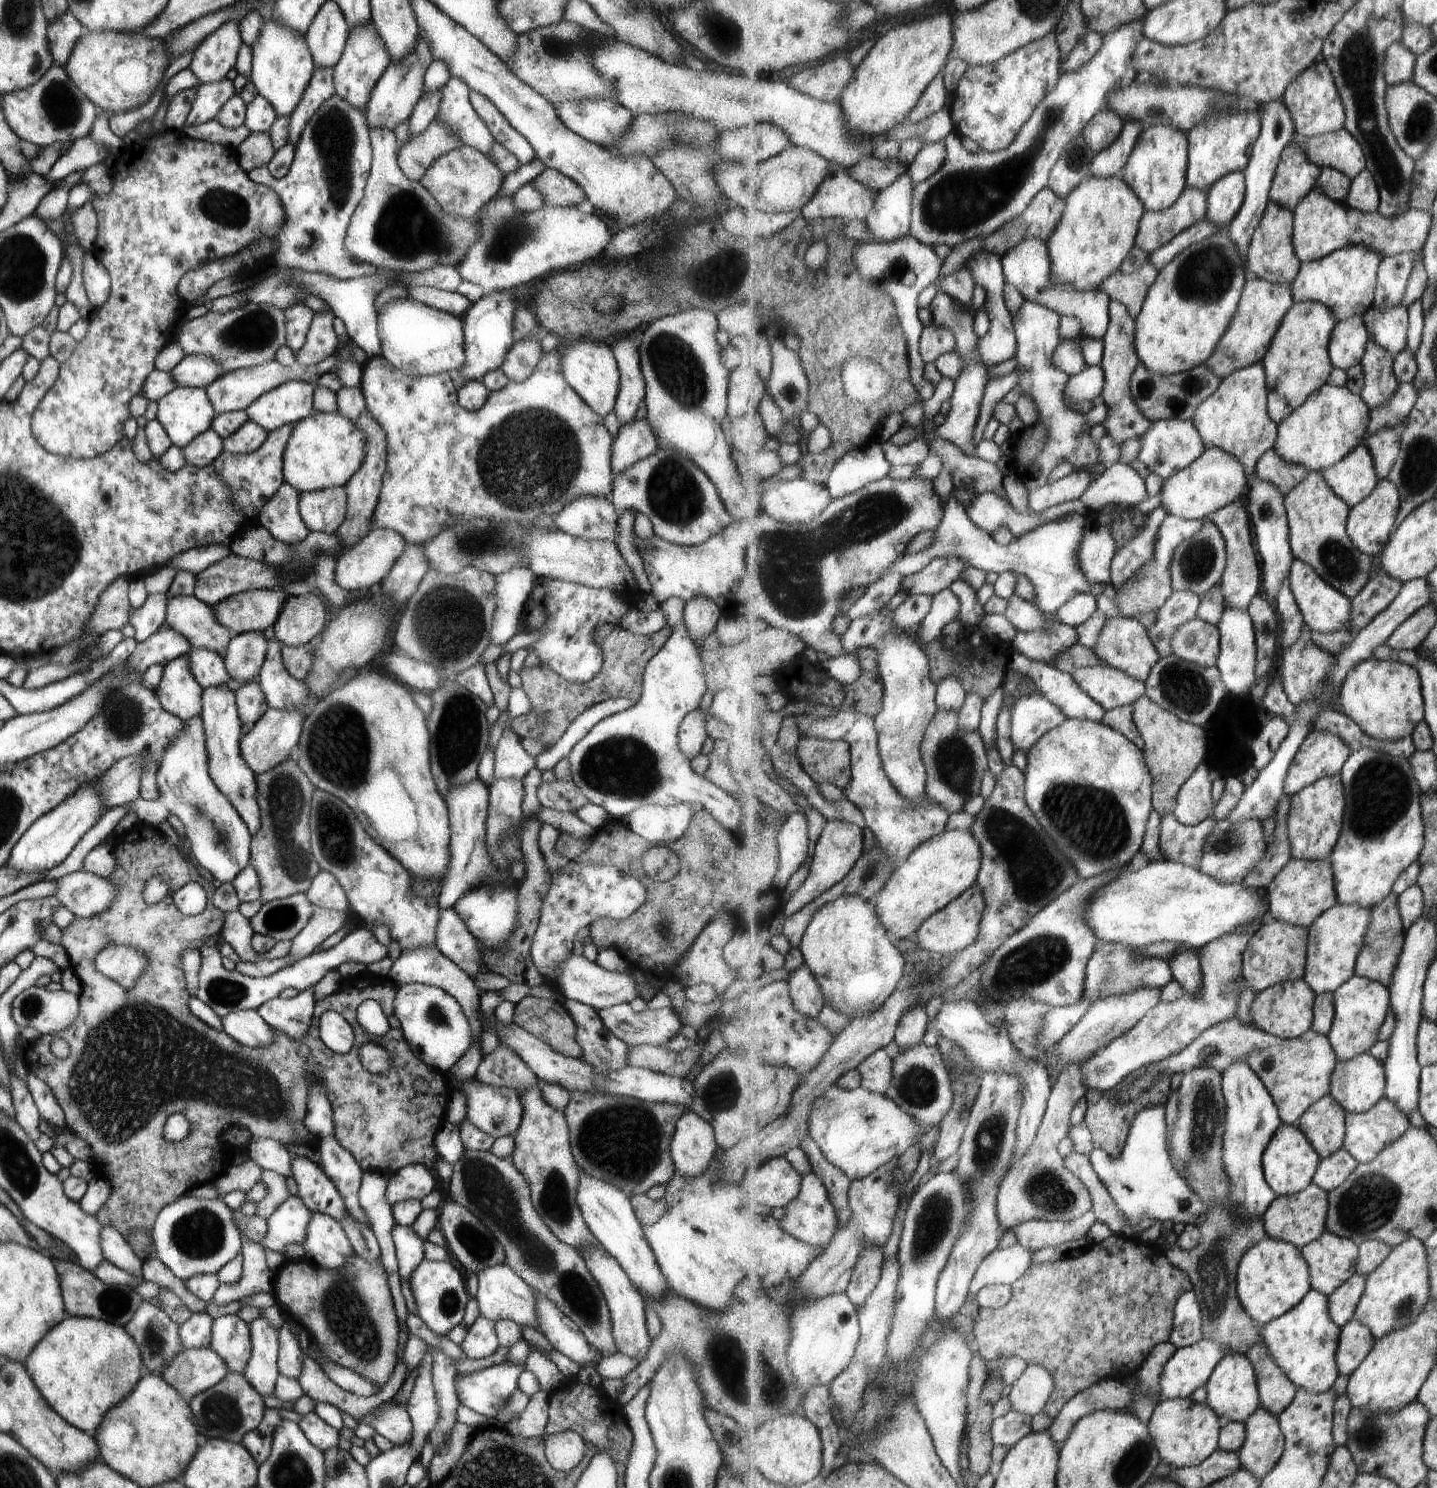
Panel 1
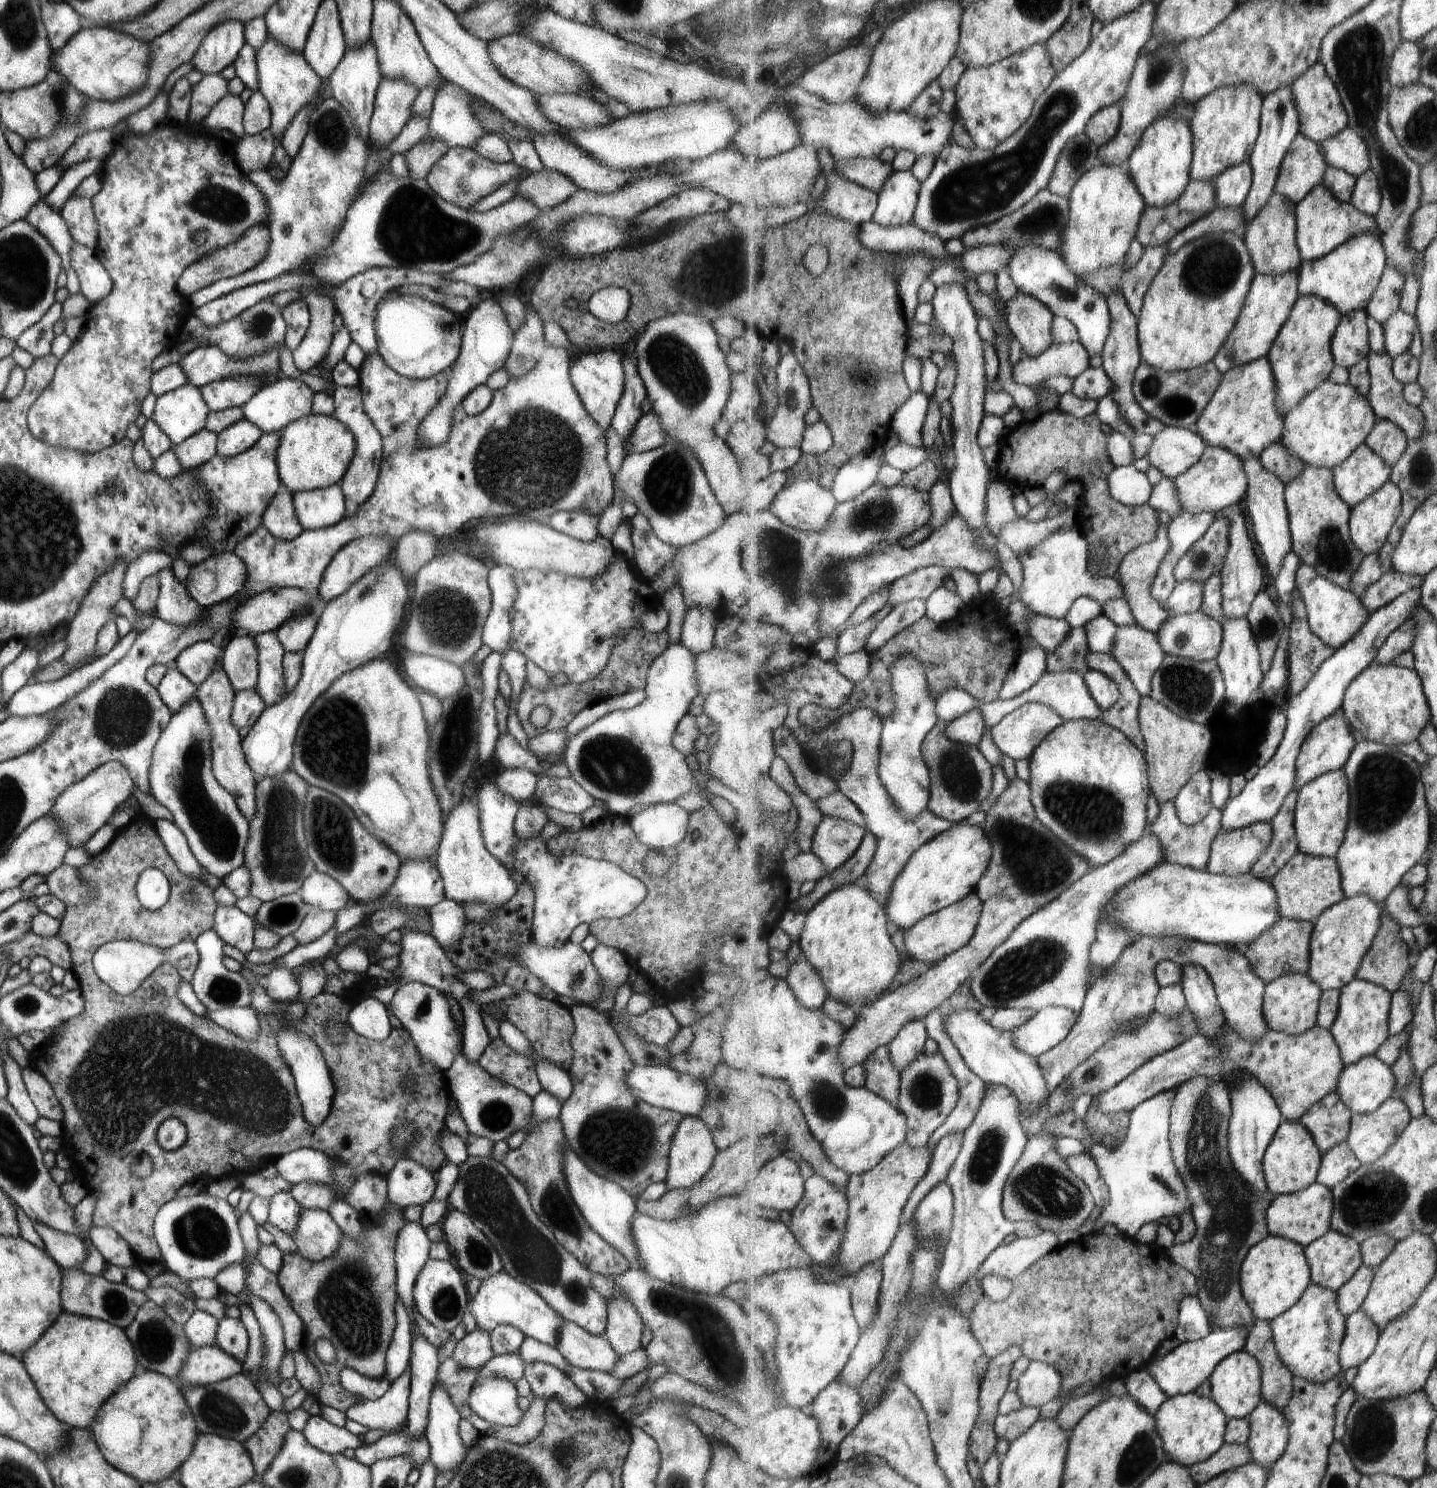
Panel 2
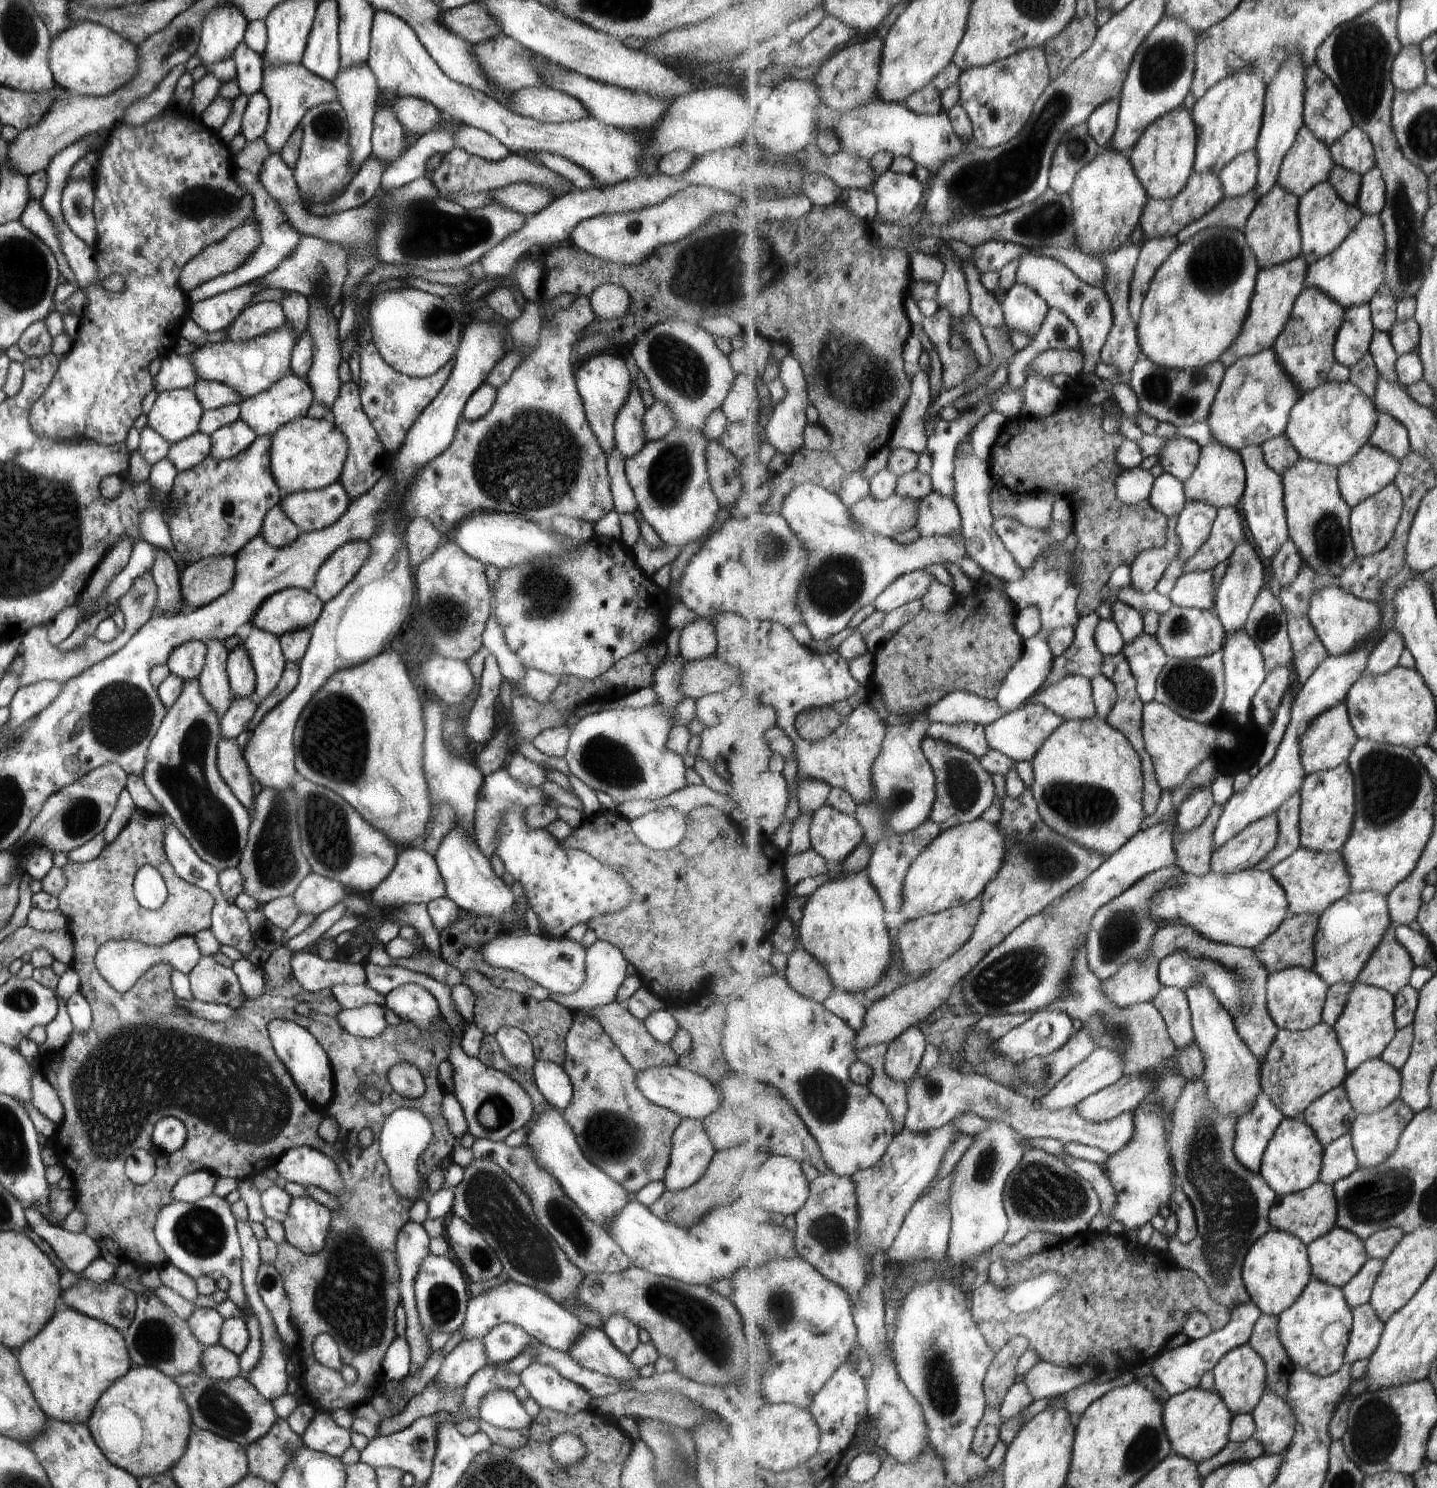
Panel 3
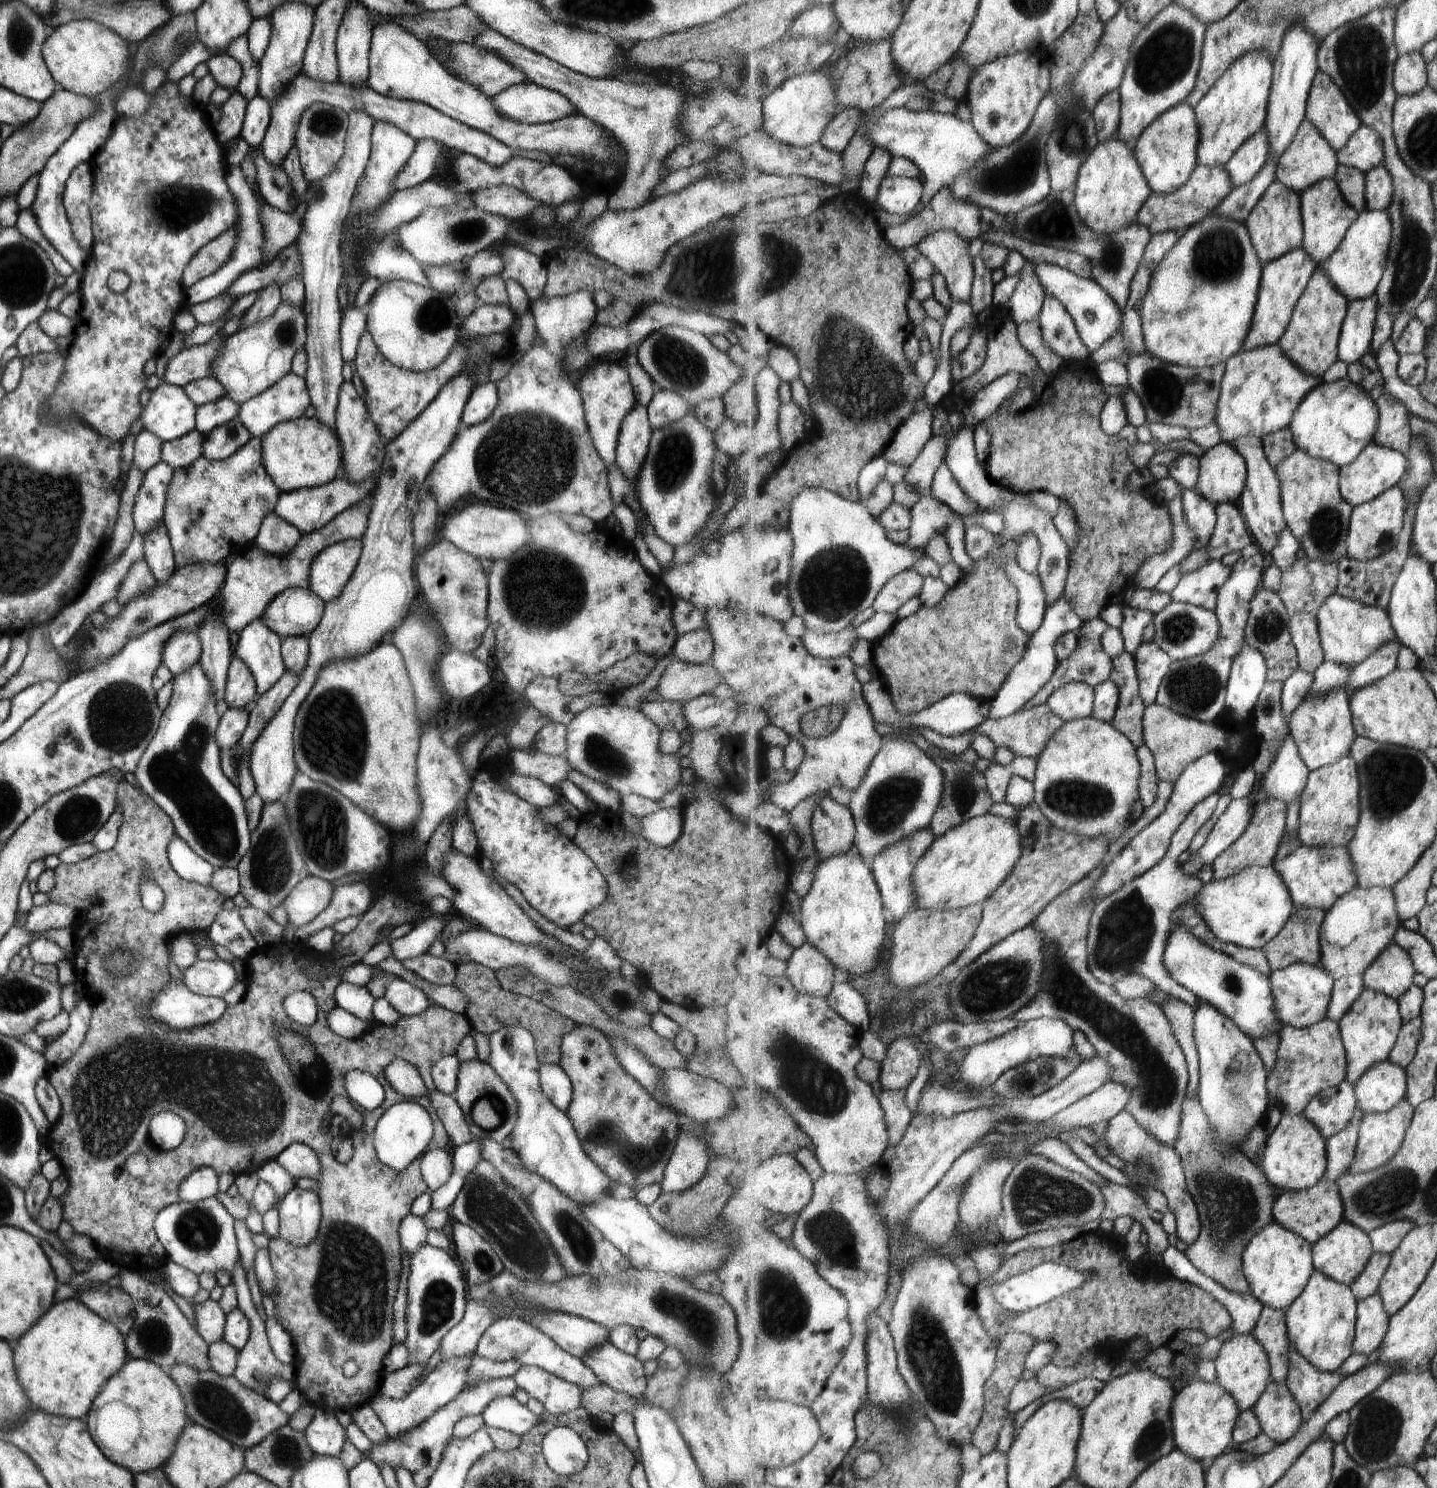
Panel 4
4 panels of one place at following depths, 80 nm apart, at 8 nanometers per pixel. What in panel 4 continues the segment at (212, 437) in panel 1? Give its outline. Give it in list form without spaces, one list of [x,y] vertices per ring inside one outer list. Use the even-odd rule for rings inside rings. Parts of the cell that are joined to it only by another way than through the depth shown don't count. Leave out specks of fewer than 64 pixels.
[[[195,430],[174,440],[162,441],[159,461],[165,462],[171,469],[185,468],[195,458],[201,457],[201,444],[203,444],[203,435]]]

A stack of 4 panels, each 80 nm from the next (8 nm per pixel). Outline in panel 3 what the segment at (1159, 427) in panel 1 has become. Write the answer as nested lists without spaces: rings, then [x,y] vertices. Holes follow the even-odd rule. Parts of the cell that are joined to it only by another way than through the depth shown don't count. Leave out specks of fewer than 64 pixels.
[[[1173,435],[1157,455],[1165,475],[1173,475],[1182,483],[1188,481],[1200,461],[1202,446],[1189,438]]]

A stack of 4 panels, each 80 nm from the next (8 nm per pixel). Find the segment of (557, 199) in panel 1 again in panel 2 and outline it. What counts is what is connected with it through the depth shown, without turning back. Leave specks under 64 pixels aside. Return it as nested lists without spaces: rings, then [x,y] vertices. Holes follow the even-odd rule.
[[[543,167],[522,178],[514,195],[523,195],[537,209],[544,211],[566,201],[577,189],[578,186],[563,173]]]

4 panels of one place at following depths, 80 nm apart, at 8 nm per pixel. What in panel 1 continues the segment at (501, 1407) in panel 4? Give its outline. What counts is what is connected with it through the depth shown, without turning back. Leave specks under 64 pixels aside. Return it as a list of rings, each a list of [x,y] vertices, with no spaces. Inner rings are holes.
[[[501,1361],[475,1372],[455,1375],[454,1388],[460,1406],[462,1408],[470,1408],[473,1412],[482,1414],[491,1421],[497,1409],[508,1399],[511,1392],[515,1390],[517,1377],[524,1369],[524,1362],[513,1364],[511,1361]]]

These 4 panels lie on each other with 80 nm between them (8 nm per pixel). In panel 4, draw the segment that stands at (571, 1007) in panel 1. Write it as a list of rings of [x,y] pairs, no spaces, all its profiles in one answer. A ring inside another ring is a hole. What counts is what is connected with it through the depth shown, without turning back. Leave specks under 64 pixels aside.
[[[575,1024],[574,1028],[561,1038],[559,1048],[558,1066],[569,1078],[572,1090],[571,1101],[564,1114],[572,1123],[585,1155],[597,1164],[597,1168],[611,1181],[627,1184],[635,1190],[647,1184],[660,1183],[665,1164],[677,1140],[677,1116],[655,1102],[635,1078],[621,1068],[613,1050],[609,1050],[609,1042],[599,1030],[588,1025]]]

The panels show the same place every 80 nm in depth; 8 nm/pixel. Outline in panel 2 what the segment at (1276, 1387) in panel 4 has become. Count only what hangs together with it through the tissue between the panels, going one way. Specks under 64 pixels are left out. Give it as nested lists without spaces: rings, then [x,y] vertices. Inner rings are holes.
[[[1265,1400],[1248,1416],[1251,1436],[1247,1446],[1251,1453],[1251,1463],[1259,1463],[1271,1468],[1288,1448],[1289,1425],[1282,1411]]]

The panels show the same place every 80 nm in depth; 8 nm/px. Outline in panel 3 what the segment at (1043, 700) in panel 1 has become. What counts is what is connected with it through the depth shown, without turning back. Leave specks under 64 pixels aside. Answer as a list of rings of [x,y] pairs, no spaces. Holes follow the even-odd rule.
[[[1039,703],[1025,704],[1003,715],[993,724],[986,726],[986,737],[990,748],[1001,751],[1016,763],[1019,761],[1032,761],[1045,741],[1066,720],[1055,711]]]

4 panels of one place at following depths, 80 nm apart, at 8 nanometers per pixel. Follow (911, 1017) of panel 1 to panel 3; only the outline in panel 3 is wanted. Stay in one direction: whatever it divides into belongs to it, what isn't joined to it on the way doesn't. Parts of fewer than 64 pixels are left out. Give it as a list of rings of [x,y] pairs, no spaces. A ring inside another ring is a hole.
[[[919,1026],[904,1030],[896,1041],[888,1044],[886,1073],[899,1082],[911,1082],[913,1075],[920,1069],[928,1044],[926,1040],[926,1034]]]

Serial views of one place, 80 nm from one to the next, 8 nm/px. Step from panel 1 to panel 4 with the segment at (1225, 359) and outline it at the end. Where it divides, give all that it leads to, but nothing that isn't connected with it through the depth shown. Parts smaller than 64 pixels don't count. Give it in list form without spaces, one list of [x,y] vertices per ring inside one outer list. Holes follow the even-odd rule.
[[[1304,247],[1297,248],[1264,264],[1264,273],[1261,278],[1261,290],[1257,310],[1253,316],[1251,332],[1245,340],[1242,350],[1253,350],[1259,346],[1270,346],[1278,344],[1286,334],[1295,313],[1296,306],[1301,300],[1301,296],[1308,289],[1308,284],[1316,274],[1318,265],[1311,258],[1311,254]]]

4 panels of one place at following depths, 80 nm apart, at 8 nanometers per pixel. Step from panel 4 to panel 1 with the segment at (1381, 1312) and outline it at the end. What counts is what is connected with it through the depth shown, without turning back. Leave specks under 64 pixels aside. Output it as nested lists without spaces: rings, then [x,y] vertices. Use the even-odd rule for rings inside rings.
[[[1357,1318],[1345,1325],[1341,1332],[1336,1363],[1340,1374],[1350,1377],[1372,1352],[1377,1340],[1372,1330]]]

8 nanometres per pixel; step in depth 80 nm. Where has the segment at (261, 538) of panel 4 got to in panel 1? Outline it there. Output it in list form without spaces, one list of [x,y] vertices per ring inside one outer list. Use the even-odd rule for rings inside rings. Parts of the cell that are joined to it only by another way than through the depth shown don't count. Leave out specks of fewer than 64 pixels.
[[[283,481],[261,506],[255,516],[255,523],[267,529],[275,540],[296,545],[310,531],[299,516],[298,500],[298,492]]]

